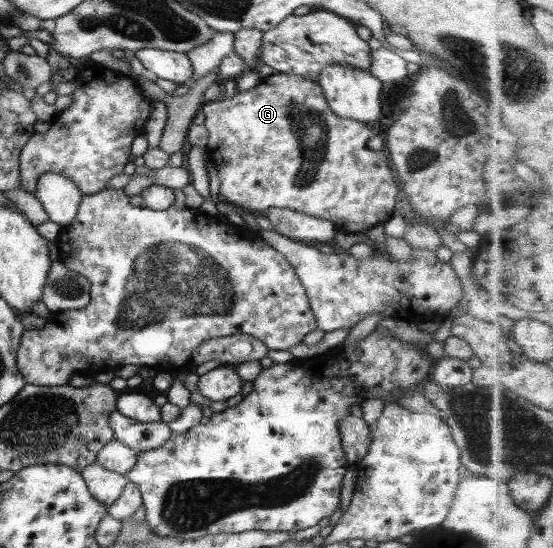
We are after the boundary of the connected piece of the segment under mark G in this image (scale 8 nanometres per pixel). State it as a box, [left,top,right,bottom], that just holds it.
[200,73,400,233]

